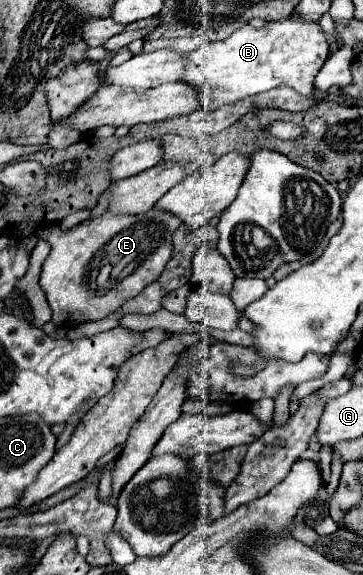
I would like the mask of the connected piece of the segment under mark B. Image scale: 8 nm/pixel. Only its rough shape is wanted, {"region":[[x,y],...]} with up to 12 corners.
{"region":[[317,22],[245,24],[187,54],[213,108],[291,86],[331,54]]}

